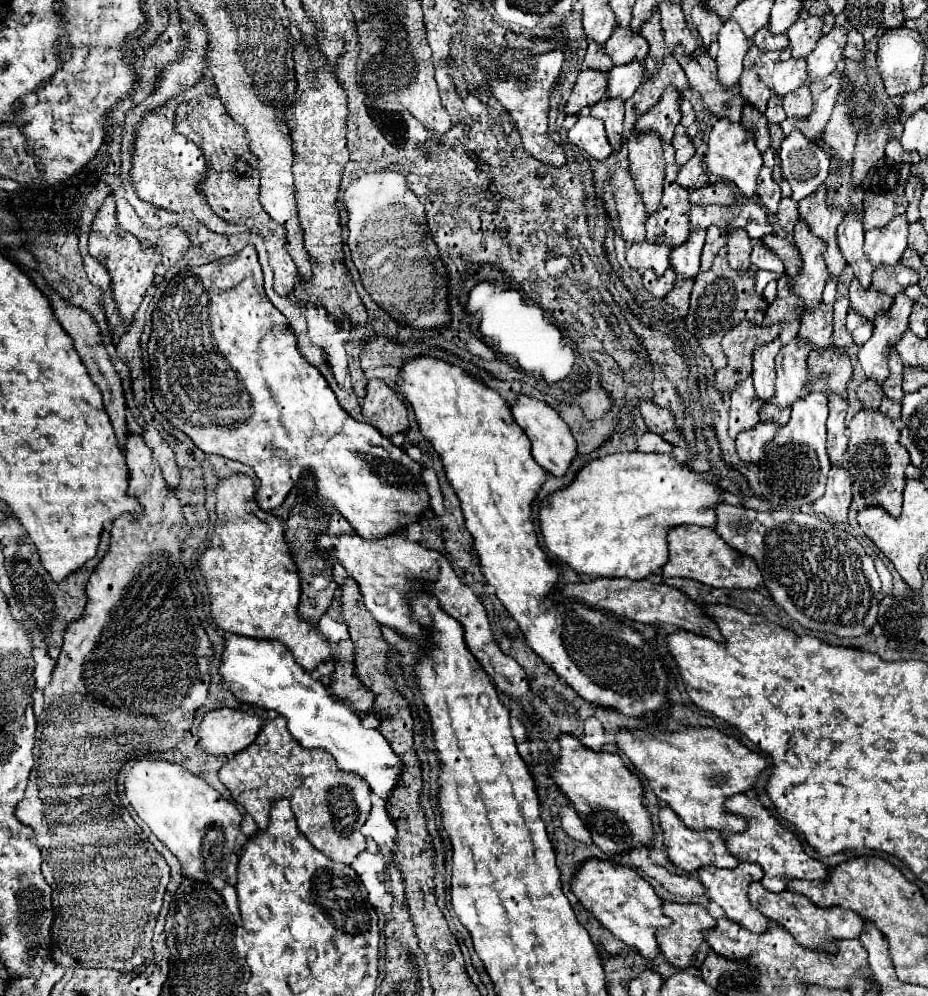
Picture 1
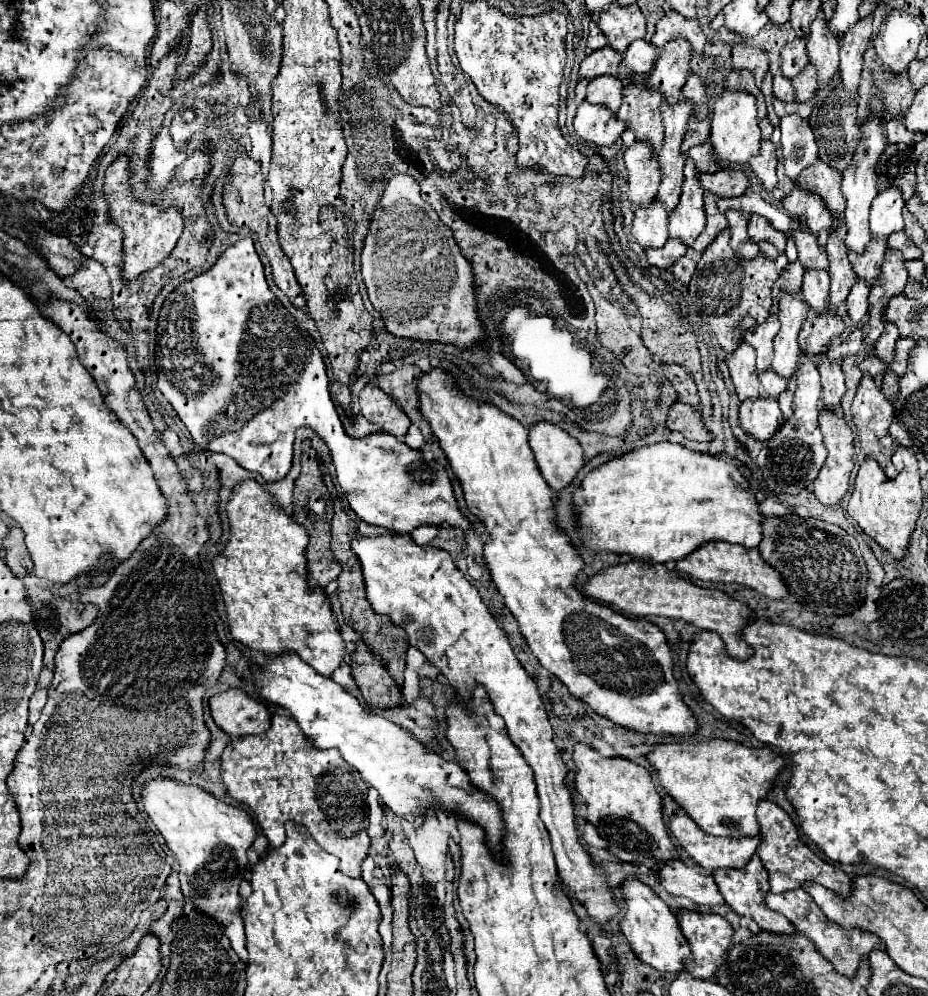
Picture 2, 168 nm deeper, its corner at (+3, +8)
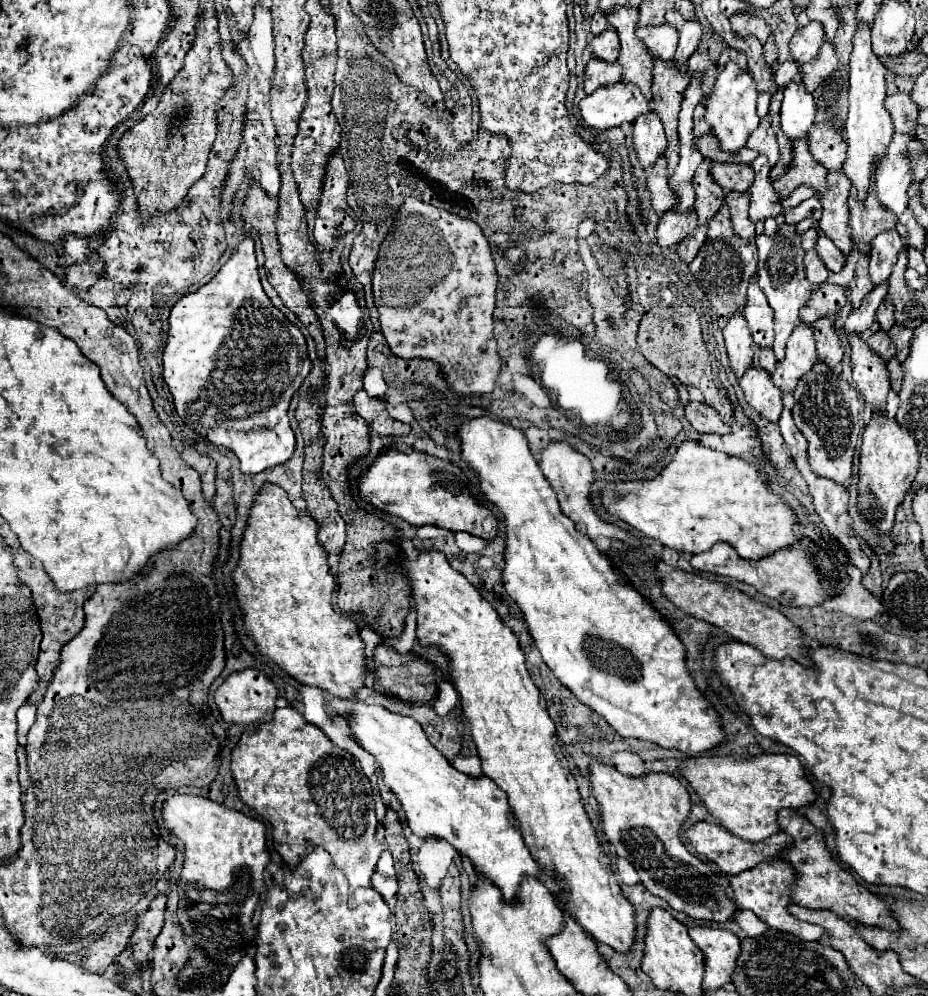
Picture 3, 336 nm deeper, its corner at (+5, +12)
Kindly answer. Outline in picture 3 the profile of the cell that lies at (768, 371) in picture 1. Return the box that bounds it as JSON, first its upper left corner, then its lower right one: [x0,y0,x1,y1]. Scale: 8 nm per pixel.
[744,277,774,347]

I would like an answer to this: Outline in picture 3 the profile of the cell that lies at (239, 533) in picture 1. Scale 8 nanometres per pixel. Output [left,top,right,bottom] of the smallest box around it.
[234,485,368,699]

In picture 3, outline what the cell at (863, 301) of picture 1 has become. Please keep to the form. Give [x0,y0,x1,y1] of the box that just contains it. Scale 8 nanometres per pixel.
[848,189,898,253]

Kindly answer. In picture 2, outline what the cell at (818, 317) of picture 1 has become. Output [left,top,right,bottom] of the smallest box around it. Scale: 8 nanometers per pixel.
[802,269,830,313]

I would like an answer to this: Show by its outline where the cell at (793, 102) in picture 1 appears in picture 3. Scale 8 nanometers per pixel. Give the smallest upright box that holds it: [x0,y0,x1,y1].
[800,43,838,93]

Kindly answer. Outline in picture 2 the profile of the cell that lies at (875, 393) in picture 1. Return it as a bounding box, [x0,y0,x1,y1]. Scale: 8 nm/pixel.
[858,355,886,387]

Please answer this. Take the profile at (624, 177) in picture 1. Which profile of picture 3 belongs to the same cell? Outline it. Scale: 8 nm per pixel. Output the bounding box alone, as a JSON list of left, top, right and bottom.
[634,111,666,169]

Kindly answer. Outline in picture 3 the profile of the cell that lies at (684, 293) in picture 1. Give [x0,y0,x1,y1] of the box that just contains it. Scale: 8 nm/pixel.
[678,225,708,263]

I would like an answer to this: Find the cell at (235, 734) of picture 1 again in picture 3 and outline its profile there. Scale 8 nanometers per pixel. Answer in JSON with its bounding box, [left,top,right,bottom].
[214,669,278,725]

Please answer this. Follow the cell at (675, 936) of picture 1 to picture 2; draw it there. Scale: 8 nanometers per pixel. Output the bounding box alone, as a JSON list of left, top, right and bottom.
[676,909,734,979]

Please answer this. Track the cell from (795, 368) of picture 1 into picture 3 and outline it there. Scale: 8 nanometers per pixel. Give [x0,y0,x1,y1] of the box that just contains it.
[756,223,812,361]

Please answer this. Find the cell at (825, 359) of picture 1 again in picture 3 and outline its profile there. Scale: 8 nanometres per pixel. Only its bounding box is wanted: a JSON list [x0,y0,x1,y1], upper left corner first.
[800,283,846,323]

